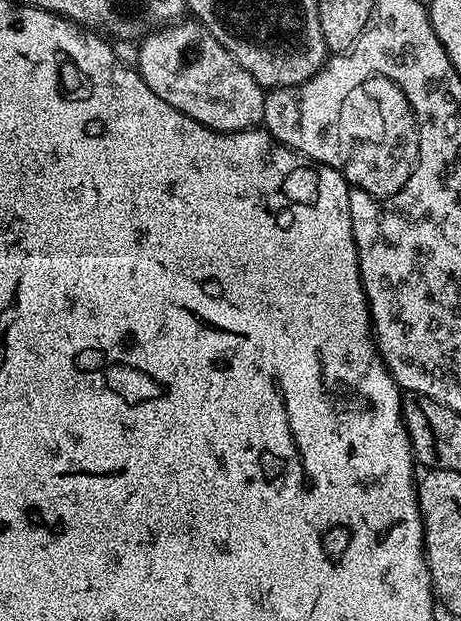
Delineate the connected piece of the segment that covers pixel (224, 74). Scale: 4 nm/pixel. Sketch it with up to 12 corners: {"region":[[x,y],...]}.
{"region":[[201,24],[141,41],[168,106],[217,132],[259,127],[266,92]]}

